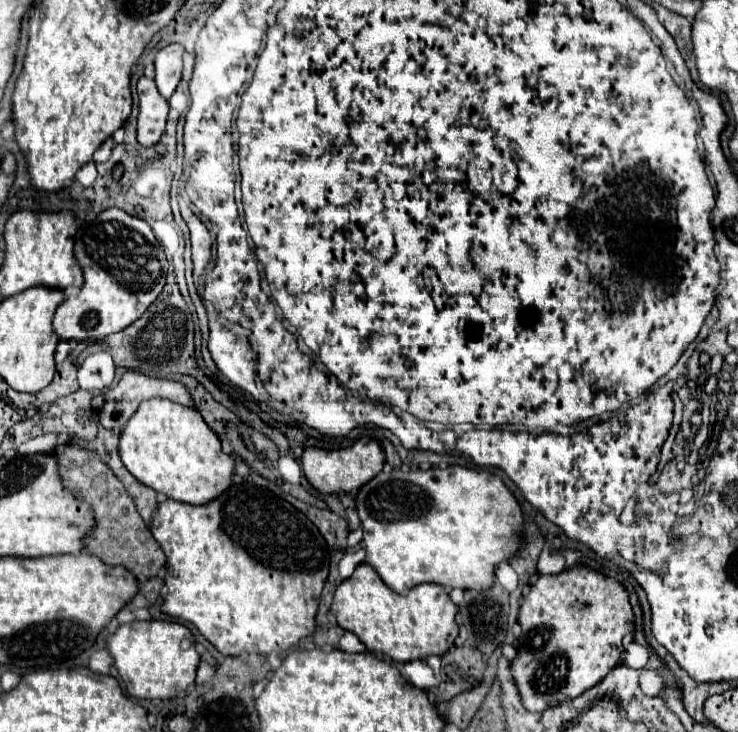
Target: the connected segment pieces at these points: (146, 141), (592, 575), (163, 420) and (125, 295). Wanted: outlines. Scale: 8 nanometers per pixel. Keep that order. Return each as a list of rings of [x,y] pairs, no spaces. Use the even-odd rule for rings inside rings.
[[[142,76],[138,80],[138,98],[140,98],[140,114],[138,114],[138,144],[154,146],[164,134],[164,124],[168,116],[168,102],[158,94],[154,80]]]
[[[574,566],[556,576],[540,576],[530,592],[524,596],[518,624],[522,628],[518,656],[512,660],[512,678],[516,682],[518,694],[522,696],[522,706],[528,712],[544,712],[564,700],[572,700],[598,684],[620,658],[622,638],[634,630],[634,614],[628,602],[628,592],[622,584],[612,578],[604,578],[590,568]]]
[[[162,398],[144,400],[132,414],[132,418],[126,422],[120,434],[120,458],[128,468],[128,472],[144,486],[186,504],[206,504],[232,484],[230,476],[234,470],[234,460],[232,456],[222,452],[218,436],[208,428],[200,412]]]
[[[108,208],[100,212],[96,220],[86,222],[78,228],[74,238],[74,256],[84,272],[84,284],[80,292],[76,296],[68,296],[54,314],[54,332],[60,336],[60,340],[98,340],[128,328],[146,312],[146,308],[156,300],[166,284],[168,262],[162,246],[152,234],[152,228],[144,220],[130,216],[120,208]]]

